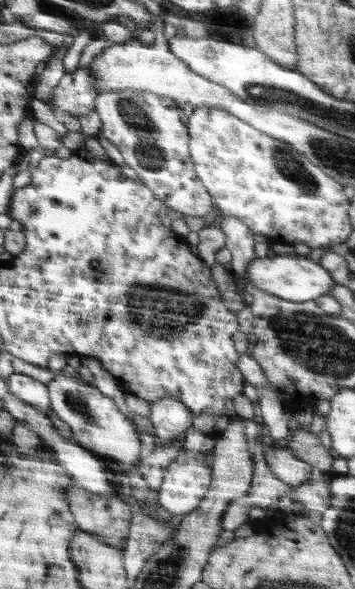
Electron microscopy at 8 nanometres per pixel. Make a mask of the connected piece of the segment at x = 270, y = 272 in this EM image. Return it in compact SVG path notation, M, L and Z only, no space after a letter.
M291 251L284 256L257 258L253 262L249 262L244 276L255 288L297 303L311 301L328 294L329 289L333 285L337 285L334 278L321 265Z

